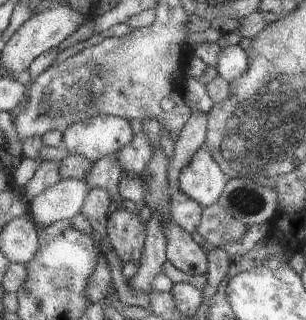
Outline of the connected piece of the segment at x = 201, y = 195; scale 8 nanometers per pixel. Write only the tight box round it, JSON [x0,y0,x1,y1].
[179,144,227,208]

